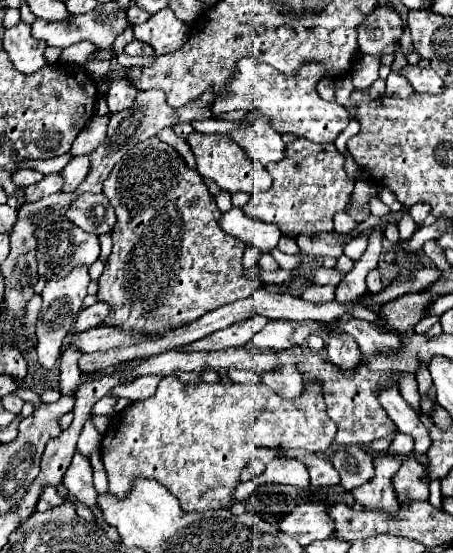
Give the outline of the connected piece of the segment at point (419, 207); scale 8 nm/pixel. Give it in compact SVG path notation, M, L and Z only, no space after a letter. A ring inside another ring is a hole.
M417 203L417 205L411 207L411 215L413 215L417 225L423 225L423 221L429 213L431 213L431 207L427 207L427 203Z

